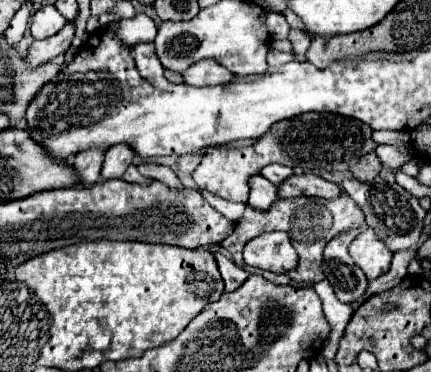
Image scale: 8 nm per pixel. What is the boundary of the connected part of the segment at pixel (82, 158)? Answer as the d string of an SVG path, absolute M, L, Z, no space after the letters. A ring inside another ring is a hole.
M91 147L91 149L75 153L69 159L69 163L79 171L79 177L81 177L79 185L89 187L101 179L103 155L105 155L105 147Z

